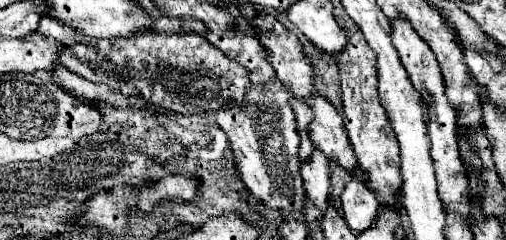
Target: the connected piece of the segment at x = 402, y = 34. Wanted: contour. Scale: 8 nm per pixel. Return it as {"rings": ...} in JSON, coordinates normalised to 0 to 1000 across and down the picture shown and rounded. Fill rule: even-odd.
{"rings":[[[777,88],[777,188],[792,238],[792,263],[816,346],[816,363],[828,379],[832,413],[844,429],[848,471],[848,579],[852,579],[852,654],[860,671],[860,721],[864,721],[864,771],[868,771],[868,821],[875,838],[875,863],[883,879],[899,879],[927,913],[927,754],[911,679],[907,604],[899,579],[899,454],[887,438],[879,396],[879,346],[872,313],[872,279],[852,213],[852,196],[820,146],[820,121],[804,88]]]}

